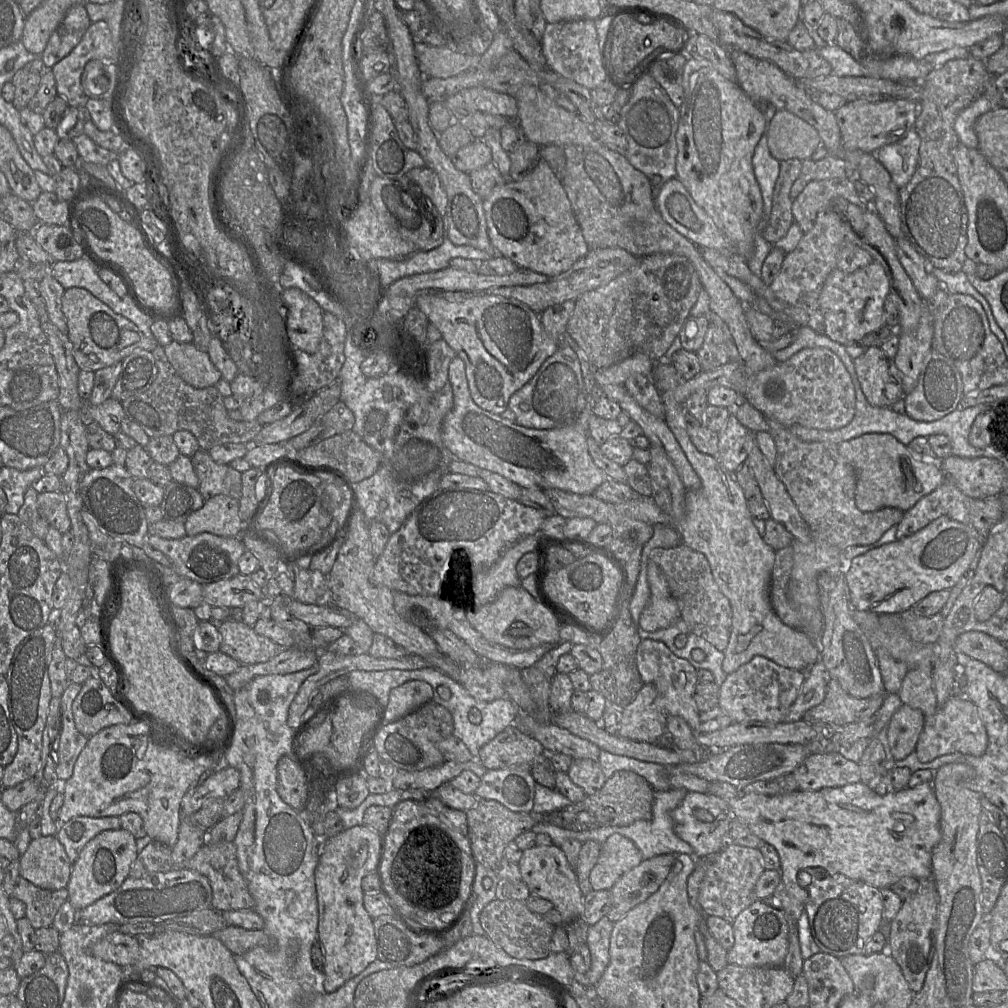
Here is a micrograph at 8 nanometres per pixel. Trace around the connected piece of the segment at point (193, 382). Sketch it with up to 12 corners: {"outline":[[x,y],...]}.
{"outline":[[173,340],[164,352],[194,388],[215,386],[221,373],[208,352]]}

